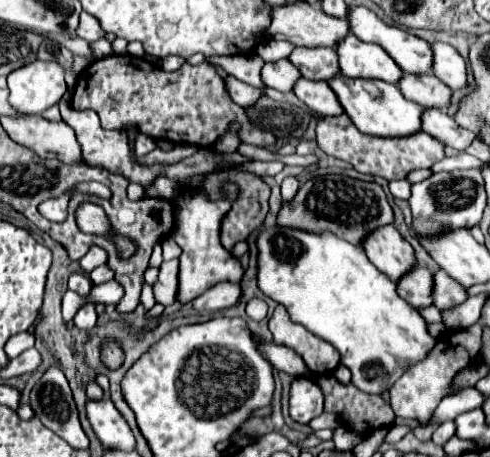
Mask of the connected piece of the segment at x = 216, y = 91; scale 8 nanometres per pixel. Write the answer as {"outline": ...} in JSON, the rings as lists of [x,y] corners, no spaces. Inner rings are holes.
{"outline":[[[109,55],[87,65],[79,77],[73,93],[75,109],[93,109],[103,129],[137,129],[139,133],[169,143],[191,143],[197,147],[211,147],[231,123],[239,123],[239,139],[243,143],[273,147],[277,143],[273,133],[255,129],[243,109],[225,93],[223,79],[211,65],[185,63],[179,71],[167,73],[147,59],[133,55]]]}

